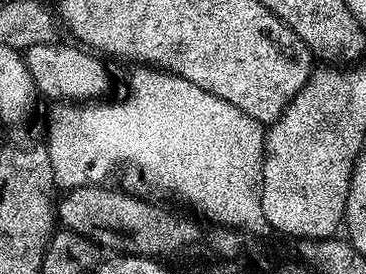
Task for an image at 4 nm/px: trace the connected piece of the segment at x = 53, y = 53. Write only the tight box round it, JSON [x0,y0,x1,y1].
[24,40,109,104]

